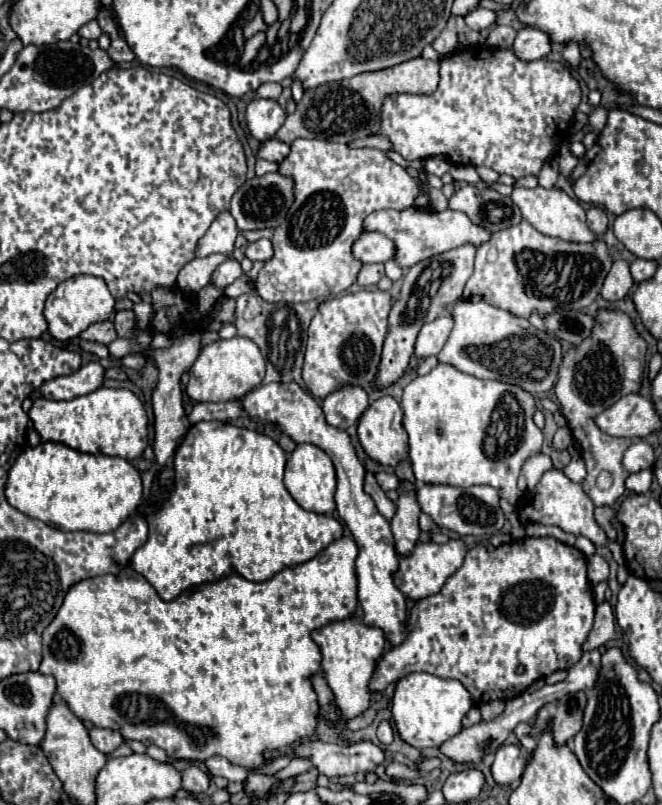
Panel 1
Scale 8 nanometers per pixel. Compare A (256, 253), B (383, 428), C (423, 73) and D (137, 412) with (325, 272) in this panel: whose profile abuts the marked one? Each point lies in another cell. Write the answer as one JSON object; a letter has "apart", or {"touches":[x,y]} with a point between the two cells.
{"A":{"touches":[272,252]},"B":"apart","C":{"touches":[318,138]},"D":"apart"}

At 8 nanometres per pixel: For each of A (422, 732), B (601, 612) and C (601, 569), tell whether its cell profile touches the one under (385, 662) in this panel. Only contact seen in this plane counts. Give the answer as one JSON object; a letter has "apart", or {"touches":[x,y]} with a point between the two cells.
{"A":{"touches":[441,678]},"B":{"touches":[590,629]},"C":{"touches":[586,572]}}

